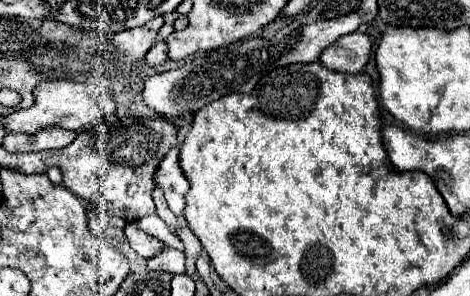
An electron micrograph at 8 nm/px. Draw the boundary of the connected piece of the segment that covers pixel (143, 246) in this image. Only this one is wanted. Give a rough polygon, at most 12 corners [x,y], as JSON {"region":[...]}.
{"region":[[126,225],[126,237],[138,255],[152,259],[164,247],[162,241]]}

